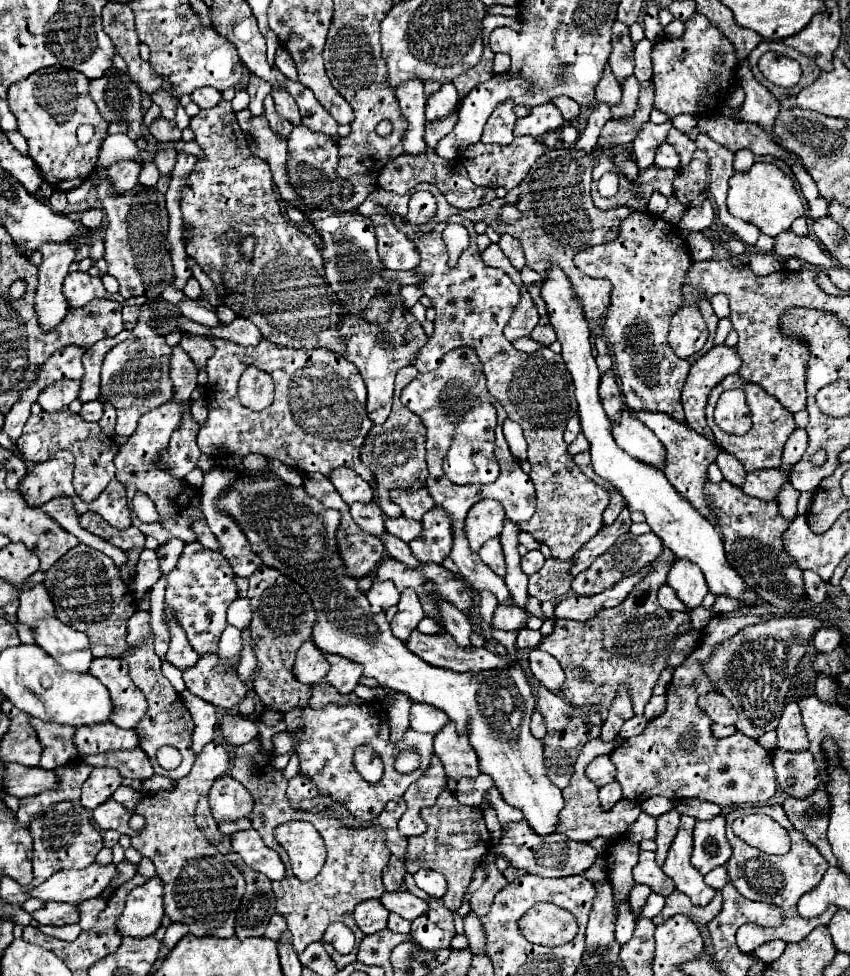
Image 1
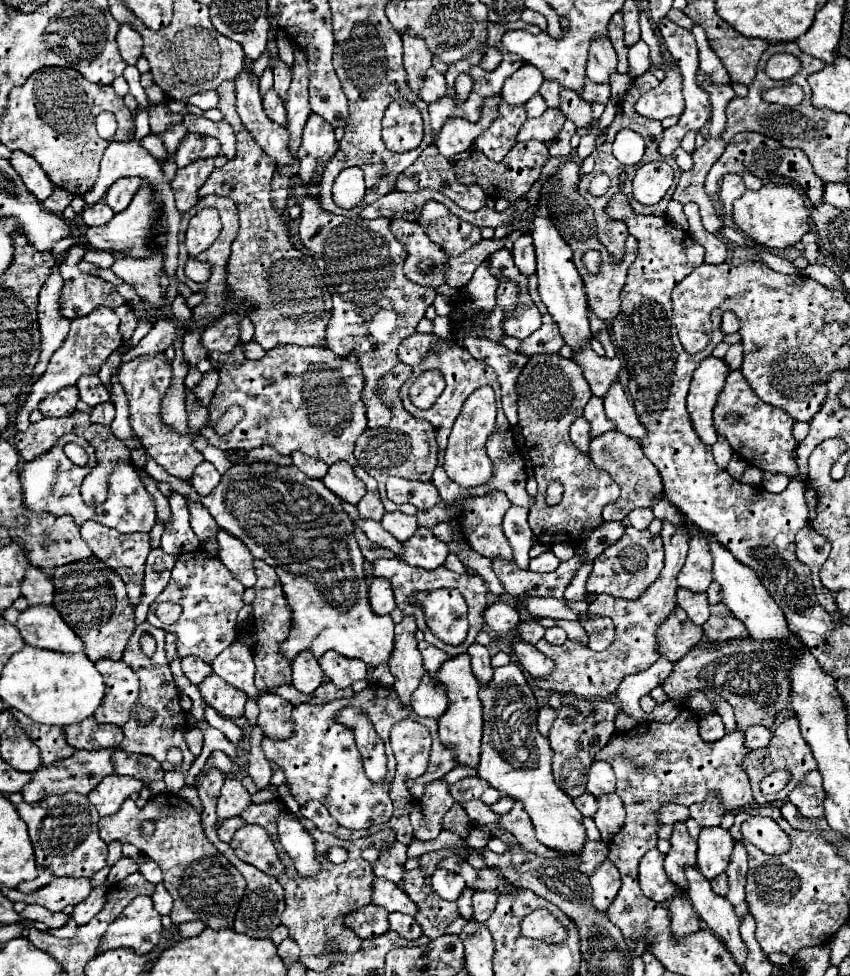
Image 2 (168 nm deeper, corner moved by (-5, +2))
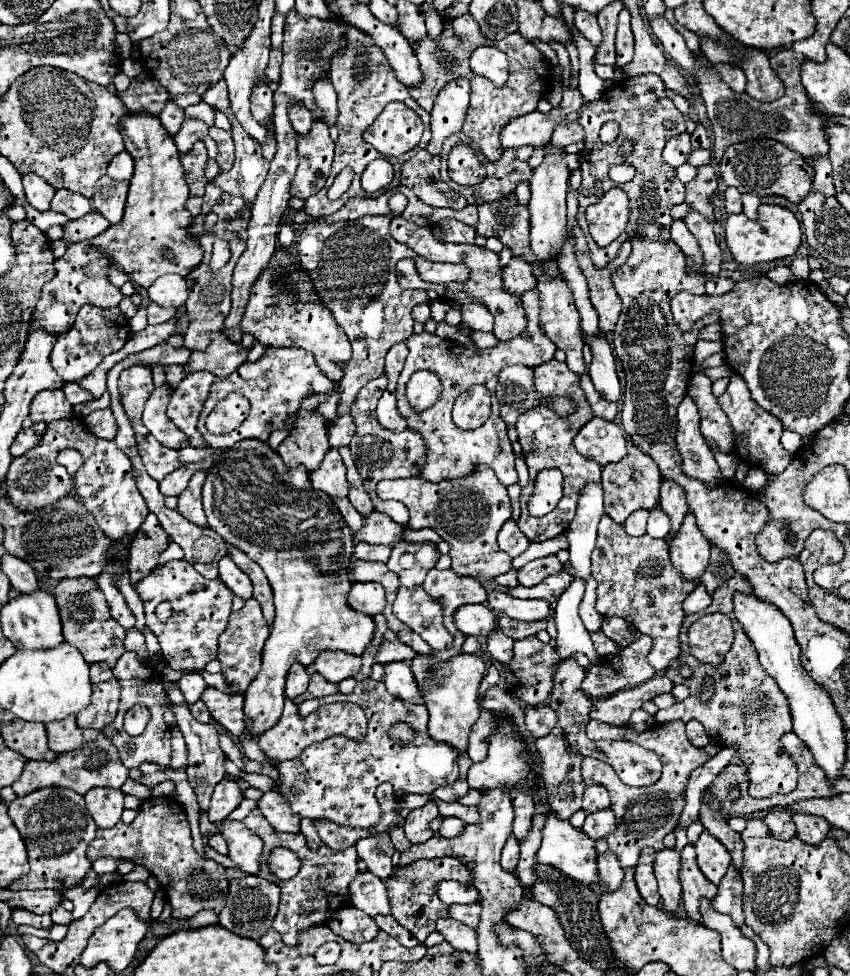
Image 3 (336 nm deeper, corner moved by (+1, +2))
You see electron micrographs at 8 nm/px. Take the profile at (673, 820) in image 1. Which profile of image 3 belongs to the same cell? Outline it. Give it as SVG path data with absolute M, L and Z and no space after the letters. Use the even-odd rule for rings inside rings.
M688 844L682 850L682 868L680 868L680 882L682 882L682 902L686 914L702 924L702 916L698 912L700 898L712 900L716 896L716 886L712 882L706 882L704 874L698 870L698 864L694 862L694 846Z

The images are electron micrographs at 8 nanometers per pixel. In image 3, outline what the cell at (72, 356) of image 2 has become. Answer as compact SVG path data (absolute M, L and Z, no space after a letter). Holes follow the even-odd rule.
M86 304L80 308L74 326L66 334L58 336L50 362L58 376L66 378L66 382L76 382L86 378L104 360L104 356L118 352L128 338L130 338L130 326L126 316L118 308L98 308Z

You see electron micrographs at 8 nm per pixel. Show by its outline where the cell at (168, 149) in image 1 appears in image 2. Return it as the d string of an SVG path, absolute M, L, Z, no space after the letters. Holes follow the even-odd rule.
M180 124L180 126L174 126L172 130L166 130L164 134L162 134L162 142L164 142L164 146L166 146L166 150L168 150L168 156L174 156L176 154L176 148L180 146L180 142L182 142L182 138L188 134L188 130Z

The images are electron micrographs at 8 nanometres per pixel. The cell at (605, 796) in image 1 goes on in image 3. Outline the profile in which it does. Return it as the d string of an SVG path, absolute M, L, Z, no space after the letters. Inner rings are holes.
M606 808L606 810L598 812L598 814L586 816L582 832L592 840L600 840L600 838L606 838L610 834L610 830L614 830L614 826L616 826L614 812L610 808Z

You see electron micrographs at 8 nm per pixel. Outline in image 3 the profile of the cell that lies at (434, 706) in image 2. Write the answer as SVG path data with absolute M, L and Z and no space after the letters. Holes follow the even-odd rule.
M388 662L384 666L384 684L386 690L408 702L424 702L420 690L414 682L414 674L404 662Z

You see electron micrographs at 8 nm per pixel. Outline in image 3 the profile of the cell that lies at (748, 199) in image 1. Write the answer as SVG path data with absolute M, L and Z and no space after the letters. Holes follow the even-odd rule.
M762 204L758 214L760 214L758 222L748 220L744 214L730 214L726 220L726 244L732 252L732 258L742 266L788 258L798 250L798 246L802 242L800 222L796 220L794 212L790 212L788 208Z

